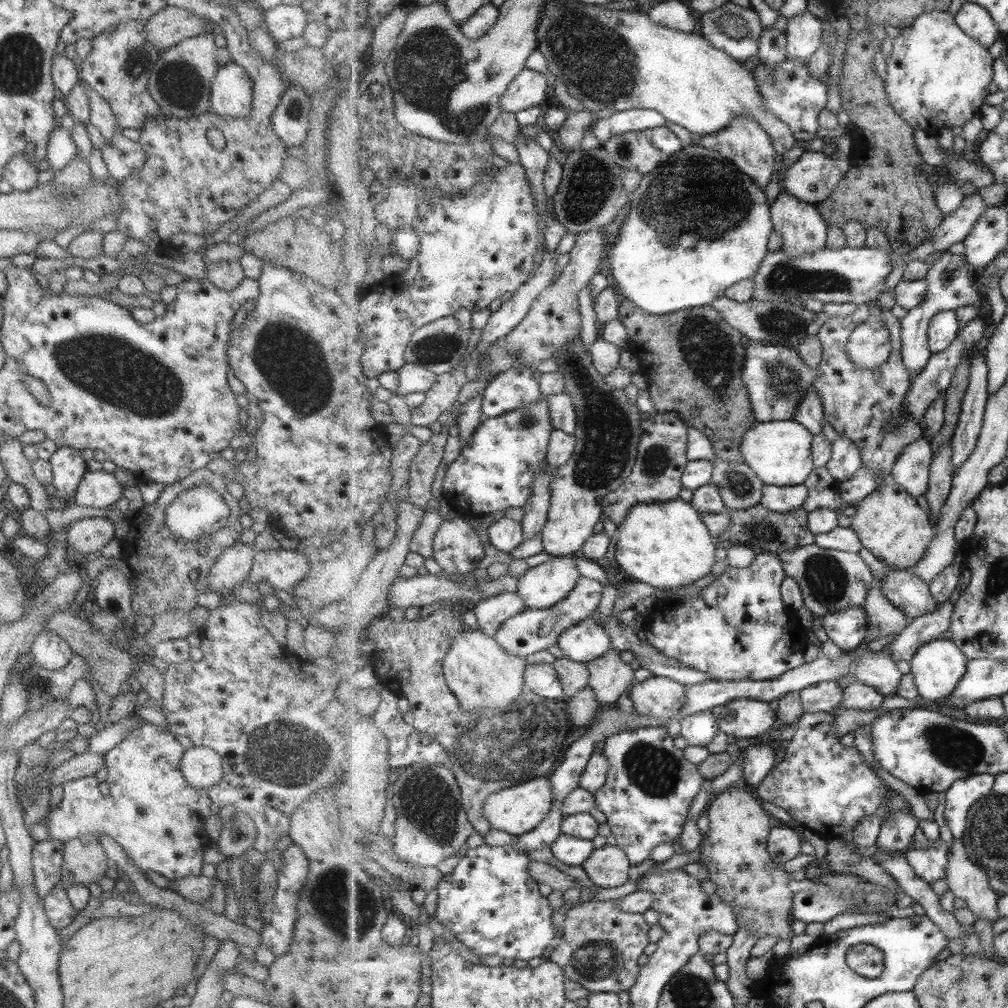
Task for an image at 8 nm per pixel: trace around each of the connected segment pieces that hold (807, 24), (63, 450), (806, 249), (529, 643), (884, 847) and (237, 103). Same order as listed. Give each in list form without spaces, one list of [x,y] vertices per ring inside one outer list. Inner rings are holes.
[[[809,10],[789,20],[786,30],[788,37],[788,60],[809,63],[822,46],[824,26],[822,20]]]
[[[59,446],[49,458],[52,471],[51,485],[57,491],[55,504],[59,505],[76,494],[82,475],[87,471],[86,463],[80,456],[81,449]]]
[[[784,192],[771,205],[772,220],[774,221],[774,230],[783,236],[783,252],[787,252],[787,256],[806,256],[815,254],[819,250],[823,250],[827,246],[827,227],[825,218],[817,203],[803,202],[796,196]]]
[[[581,576],[577,586],[566,600],[549,609],[528,609],[513,616],[505,621],[503,628],[497,631],[495,639],[503,646],[503,650],[507,650],[509,654],[517,654],[517,656],[528,657],[530,654],[545,650],[553,644],[559,644],[559,639],[565,629],[571,628],[579,621],[592,616],[592,613],[596,612],[601,604],[601,594],[603,594],[603,584],[599,580]]]
[[[911,809],[897,811],[884,821],[884,827],[878,836],[877,849],[891,854],[901,854],[912,847],[915,832],[919,830],[919,819]]]
[[[233,62],[217,66],[211,81],[209,111],[229,118],[244,118],[250,114],[252,82],[244,68]]]

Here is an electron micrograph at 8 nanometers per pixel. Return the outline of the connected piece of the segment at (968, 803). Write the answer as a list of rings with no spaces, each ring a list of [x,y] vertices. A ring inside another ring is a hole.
[[[978,774],[955,781],[946,792],[944,819],[954,840],[962,840],[969,824],[971,807],[995,786],[996,775]]]

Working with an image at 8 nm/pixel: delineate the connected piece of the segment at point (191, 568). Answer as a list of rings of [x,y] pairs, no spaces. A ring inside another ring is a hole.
[[[204,467],[196,469],[185,480],[179,481],[177,487],[167,486],[155,502],[139,508],[137,512],[128,516],[129,532],[120,542],[120,556],[131,570],[129,580],[135,584],[134,594],[130,598],[134,617],[154,617],[169,610],[189,612],[197,607],[195,597],[199,593],[210,591],[206,578],[207,571],[225,548],[233,546],[240,540],[241,532],[244,530],[239,523],[242,511],[239,509],[238,500],[229,494],[225,486],[223,478],[219,475],[212,474]],[[200,485],[207,486],[220,494],[220,497],[229,506],[229,517],[225,526],[216,532],[201,536],[194,541],[184,540],[179,536],[174,536],[165,527],[165,509],[181,489]]]

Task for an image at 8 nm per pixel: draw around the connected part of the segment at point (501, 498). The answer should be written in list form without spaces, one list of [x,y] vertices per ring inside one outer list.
[[[547,398],[497,418],[483,419],[471,441],[446,470],[442,484],[445,504],[458,515],[475,519],[511,507],[524,509],[534,495],[534,477],[542,462],[547,462],[554,430]]]

